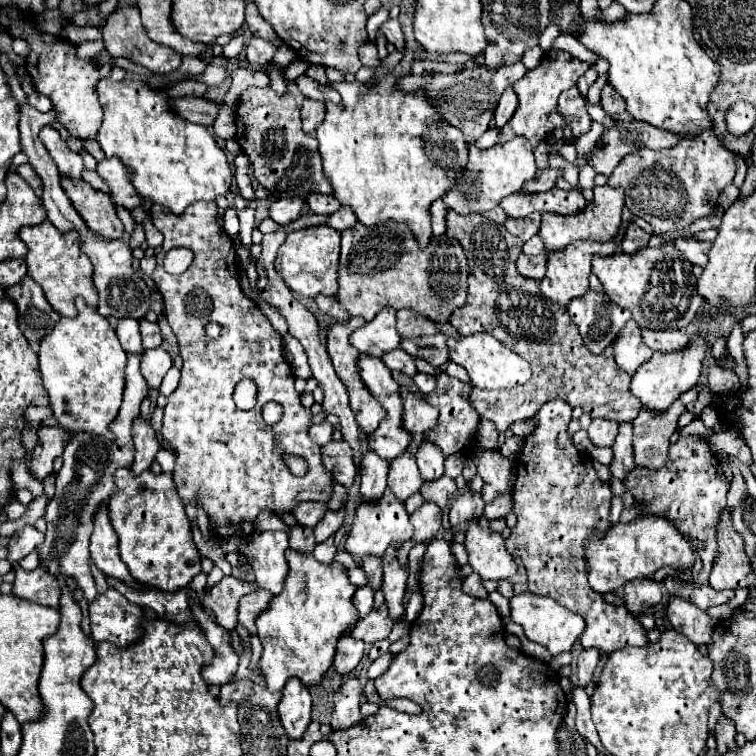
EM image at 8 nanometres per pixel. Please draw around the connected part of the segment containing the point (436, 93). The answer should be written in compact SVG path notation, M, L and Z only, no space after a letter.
M516 63L500 69L488 69L488 67L474 67L474 69L464 69L462 73L452 73L452 75L430 75L430 77L420 77L420 75L406 75L398 81L398 89L402 93L418 93L424 91L426 97L430 97L430 105L438 109L438 115L458 127L464 135L474 135L478 139L490 125L490 119L494 117L494 109L498 105L498 97L506 87L510 87L514 81L522 79L526 73L526 67Z

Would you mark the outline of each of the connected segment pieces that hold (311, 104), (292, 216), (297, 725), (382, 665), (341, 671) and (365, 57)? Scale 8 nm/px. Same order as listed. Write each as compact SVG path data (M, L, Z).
M304 99L302 105L302 125L306 133L312 133L326 117L326 105L320 101L312 101L312 99Z
M282 197L282 199L274 199L270 203L270 217L280 223L286 225L290 221L296 221L304 209L306 199L302 197Z
M290 679L278 703L278 717L288 739L302 739L312 721L310 691L296 679Z
M385 653L376 659L368 668L367 676L369 679L376 679L382 675L390 666L392 654Z
M350 633L340 637L338 647L336 647L336 657L334 657L336 673L342 677L350 675L356 669L356 665L360 663L364 651L366 651L366 645L362 641L354 639Z
M368 40L360 47L360 61L366 67L378 67L380 65L380 58L375 42Z

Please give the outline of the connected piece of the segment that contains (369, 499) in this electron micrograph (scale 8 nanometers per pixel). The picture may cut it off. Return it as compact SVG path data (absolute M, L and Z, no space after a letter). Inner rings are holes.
M368 451L360 463L360 499L364 503L376 503L386 491L388 461Z

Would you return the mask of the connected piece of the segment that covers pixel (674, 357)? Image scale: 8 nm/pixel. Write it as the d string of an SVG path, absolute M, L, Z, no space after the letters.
M694 335L692 343L684 349L684 351L676 351L676 353L654 353L654 357L638 367L636 375L632 377L630 383L630 391L634 397L640 399L642 409L648 409L652 413L664 413L682 393L690 391L700 377L700 369L702 369L702 359L704 359L704 335Z

